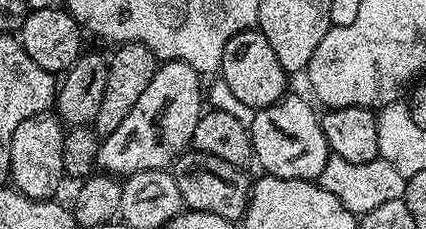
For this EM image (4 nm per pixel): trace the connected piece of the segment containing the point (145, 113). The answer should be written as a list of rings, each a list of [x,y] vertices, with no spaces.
[[[168,59],[160,62],[153,81],[137,97],[137,105],[121,126],[100,142],[96,161],[100,172],[126,177],[170,168],[178,155],[191,147],[193,129],[205,110],[205,91],[199,88],[199,75],[187,59]]]

